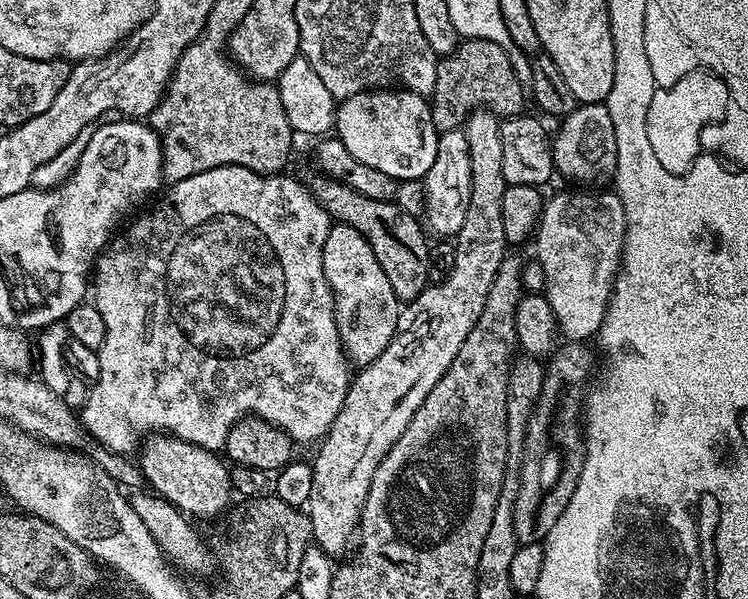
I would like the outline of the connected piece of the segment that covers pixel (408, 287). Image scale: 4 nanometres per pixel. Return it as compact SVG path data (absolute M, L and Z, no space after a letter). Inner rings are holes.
M316 174L310 183L310 191L315 200L328 211L329 216L337 224L349 224L370 242L370 250L374 250L374 258L386 270L386 278L390 278L390 286L394 286L396 299L407 302L418 298L422 290L428 287L428 250L429 241L424 241L425 229L413 213L402 210L400 205L391 200L375 200L366 198L343 180L334 180L331 176Z

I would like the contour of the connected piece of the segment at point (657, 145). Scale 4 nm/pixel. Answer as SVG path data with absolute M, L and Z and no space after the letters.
M695 68L688 71L682 79L668 88L657 88L650 100L650 107L646 112L646 136L650 141L654 156L661 163L667 173L684 176L692 168L693 162L702 152L701 134L711 126L721 123L731 109L729 88L720 76L708 68Z

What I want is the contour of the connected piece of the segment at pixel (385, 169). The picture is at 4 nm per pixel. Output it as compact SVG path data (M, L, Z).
M391 87L359 92L350 98L339 101L336 110L335 135L358 158L358 162L366 162L366 166L374 166L374 170L382 170L382 174L390 174L397 182L405 180L423 181L425 174L434 166L434 158L438 154L440 133L432 121L432 106L425 97L417 92L393 90Z

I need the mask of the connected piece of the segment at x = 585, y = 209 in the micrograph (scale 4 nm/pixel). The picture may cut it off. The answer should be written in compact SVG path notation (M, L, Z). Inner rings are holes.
M576 191L580 192L560 192L557 196L547 197L544 212L534 233L534 256L545 271L543 295L547 296L550 302L550 310L554 310L557 329L563 335L565 332L568 340L588 342L591 341L591 336L593 339L599 333L606 318L608 303L612 300L612 287L616 285L616 278L624 259L624 236L628 233L628 223L620 197L615 191Z

